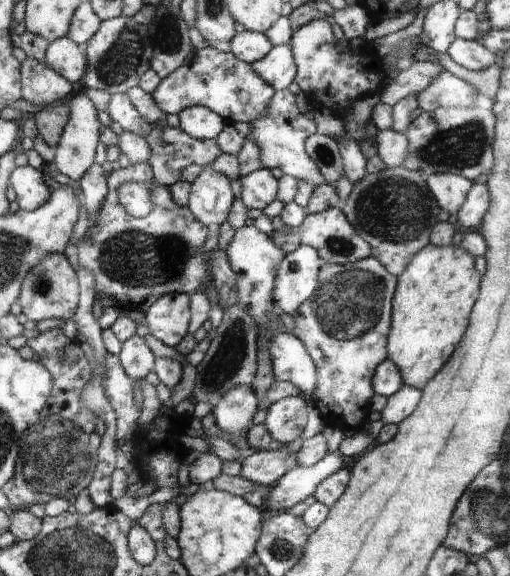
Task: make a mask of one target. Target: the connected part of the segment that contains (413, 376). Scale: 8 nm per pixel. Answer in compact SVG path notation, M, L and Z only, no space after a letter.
M432 242L422 250L422 254L418 254L418 258L414 258L414 262L410 262L410 270L398 276L398 288L392 301L389 355L390 360L398 367L404 385L422 390L450 360L456 344L468 328L468 316L478 300L481 277L482 274L476 267L476 257L462 244L439 247L434 246Z

